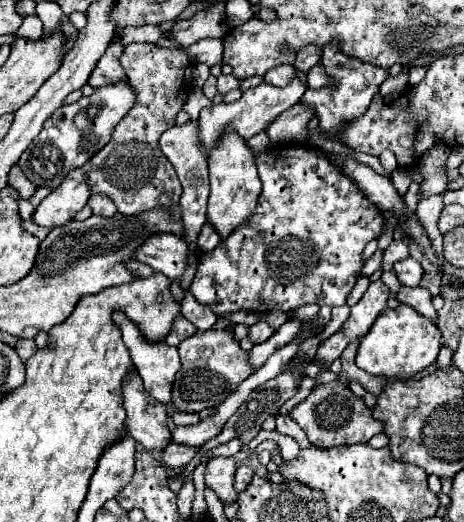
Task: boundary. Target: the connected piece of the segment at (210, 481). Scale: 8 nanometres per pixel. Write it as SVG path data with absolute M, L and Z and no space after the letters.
M211 458L205 468L205 486L211 488L223 504L233 504L237 492L233 488L237 458Z

